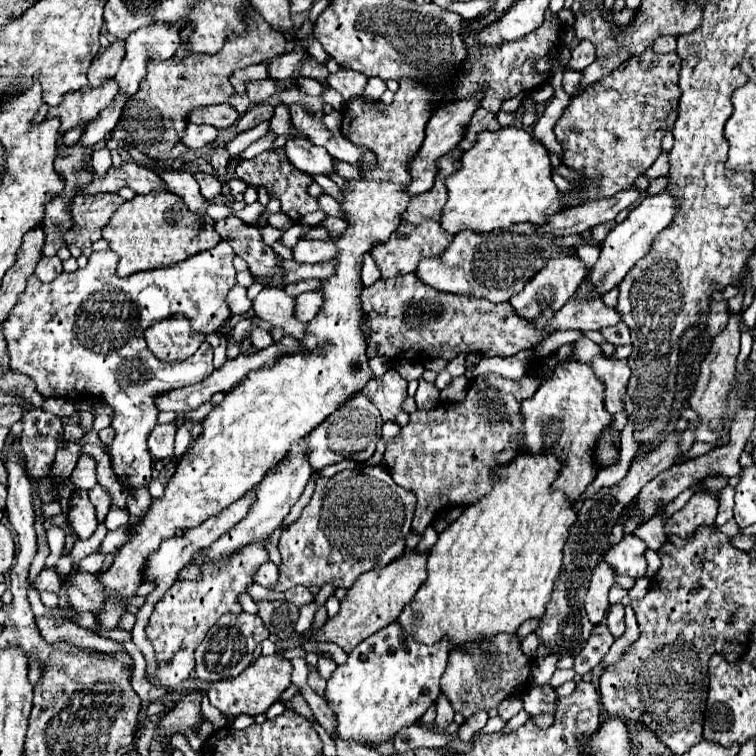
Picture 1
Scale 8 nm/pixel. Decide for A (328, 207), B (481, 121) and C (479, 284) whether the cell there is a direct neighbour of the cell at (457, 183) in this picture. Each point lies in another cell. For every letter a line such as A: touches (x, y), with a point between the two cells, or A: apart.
A: apart
B: touches (477, 136)
C: touches (498, 228)

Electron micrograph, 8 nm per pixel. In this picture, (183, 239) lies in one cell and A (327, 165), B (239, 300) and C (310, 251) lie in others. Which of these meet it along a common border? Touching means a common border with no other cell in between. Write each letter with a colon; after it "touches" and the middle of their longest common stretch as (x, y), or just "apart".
A: apart
B: apart
C: apart

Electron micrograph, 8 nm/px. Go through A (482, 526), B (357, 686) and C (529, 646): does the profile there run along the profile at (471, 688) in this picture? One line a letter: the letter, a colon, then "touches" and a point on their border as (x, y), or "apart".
A: touches (485, 639)
B: touches (444, 670)
C: touches (524, 653)

